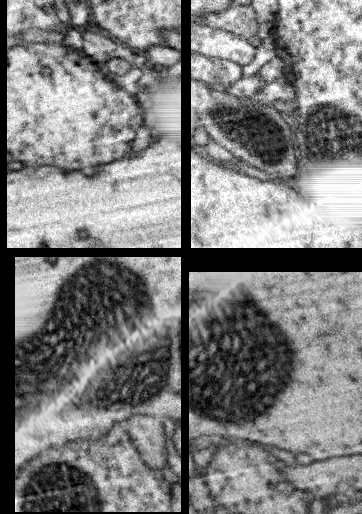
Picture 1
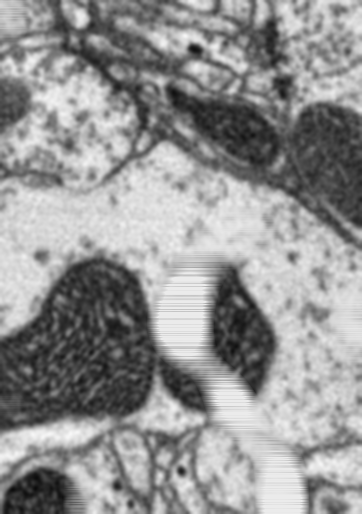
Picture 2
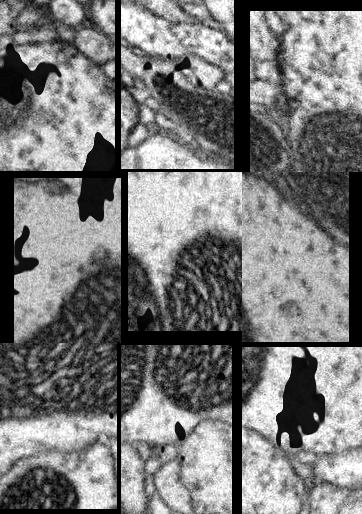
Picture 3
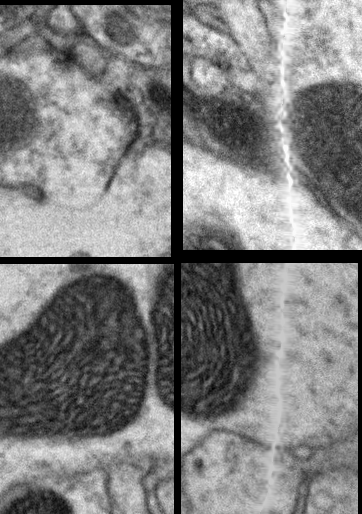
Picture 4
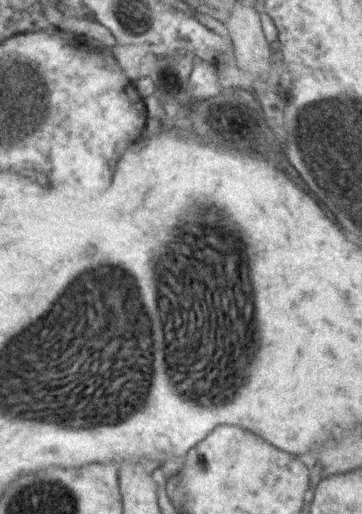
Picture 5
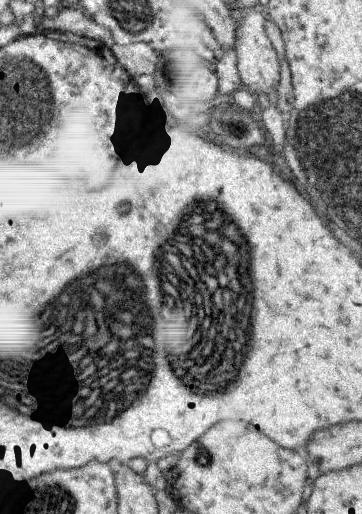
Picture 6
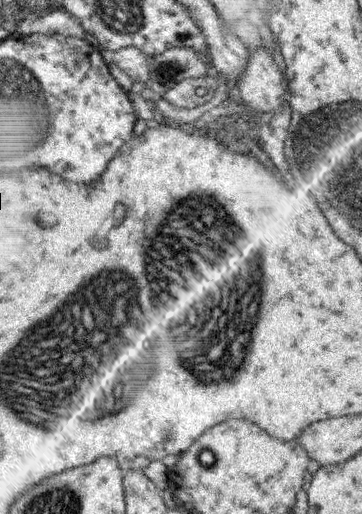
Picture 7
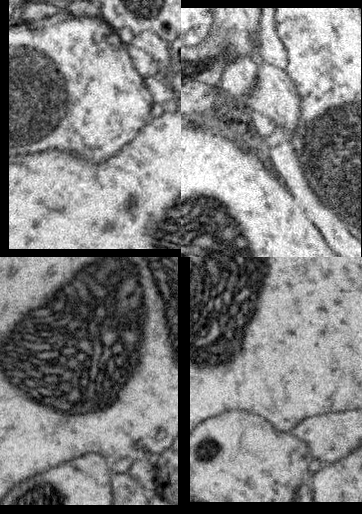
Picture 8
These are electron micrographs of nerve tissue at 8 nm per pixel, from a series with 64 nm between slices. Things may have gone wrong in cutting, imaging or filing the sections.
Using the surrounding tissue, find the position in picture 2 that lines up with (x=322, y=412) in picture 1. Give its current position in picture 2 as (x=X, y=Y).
(x=309, y=401)

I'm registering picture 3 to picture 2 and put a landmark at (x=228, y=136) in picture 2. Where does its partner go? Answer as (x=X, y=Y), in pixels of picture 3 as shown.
(x=220, y=134)

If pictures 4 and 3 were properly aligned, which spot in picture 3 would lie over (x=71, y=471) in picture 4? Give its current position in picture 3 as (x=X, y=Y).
(x=75, y=452)

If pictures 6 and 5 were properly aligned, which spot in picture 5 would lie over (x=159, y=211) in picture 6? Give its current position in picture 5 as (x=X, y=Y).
(x=152, y=215)

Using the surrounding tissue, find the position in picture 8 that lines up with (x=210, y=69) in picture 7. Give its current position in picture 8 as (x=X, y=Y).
(x=214, y=70)

